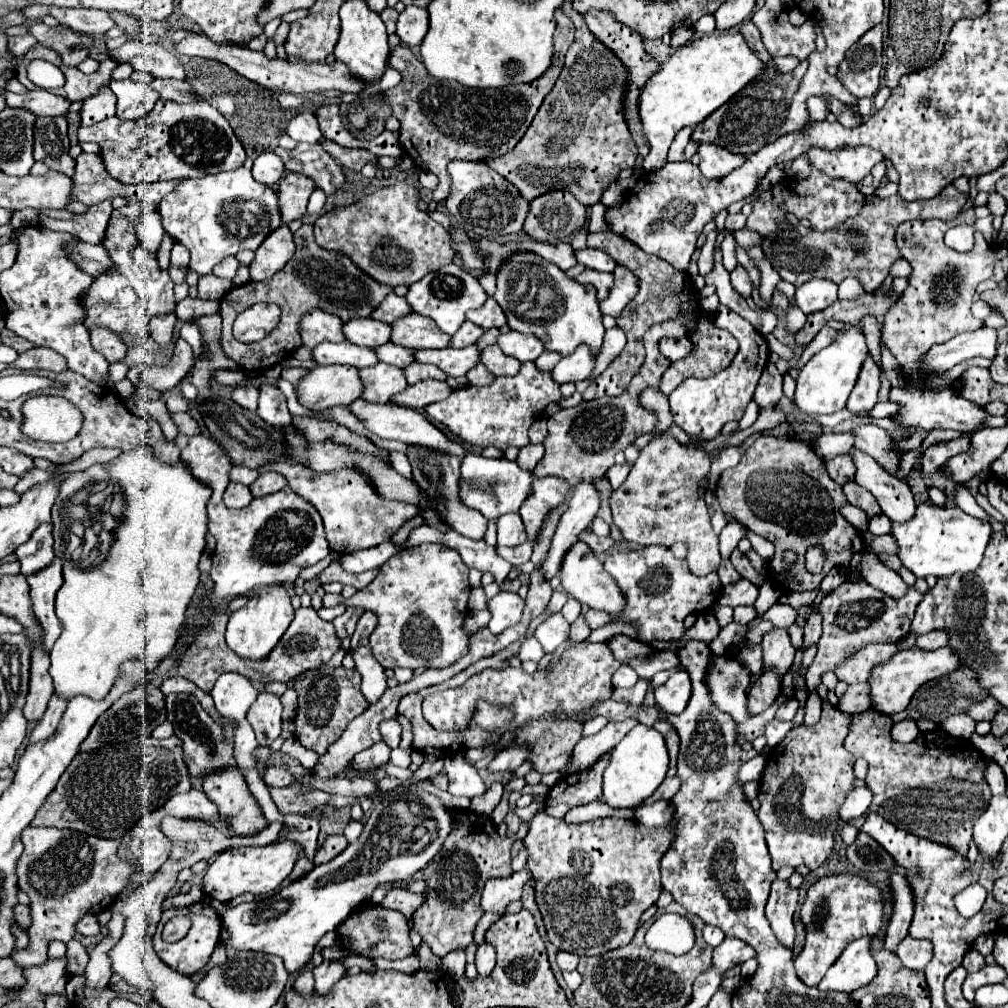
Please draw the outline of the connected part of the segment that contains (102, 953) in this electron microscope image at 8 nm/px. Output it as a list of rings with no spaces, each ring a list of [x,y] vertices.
[[[114,913],[112,919],[108,921],[108,931],[110,931],[108,937],[104,937],[94,947],[94,951],[90,953],[90,961],[88,961],[86,971],[84,971],[86,985],[90,985],[90,987],[106,987],[110,983],[110,977],[112,977],[112,961],[108,957],[108,951],[122,937],[122,917],[118,917],[118,913]]]

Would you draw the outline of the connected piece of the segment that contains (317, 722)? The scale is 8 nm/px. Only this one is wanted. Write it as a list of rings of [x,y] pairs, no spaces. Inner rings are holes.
[[[344,667],[336,669],[332,675],[304,673],[294,681],[294,691],[298,693],[298,709],[294,717],[296,739],[318,755],[324,755],[326,749],[342,735],[346,725],[368,709],[368,701],[360,693],[360,673],[346,671]]]

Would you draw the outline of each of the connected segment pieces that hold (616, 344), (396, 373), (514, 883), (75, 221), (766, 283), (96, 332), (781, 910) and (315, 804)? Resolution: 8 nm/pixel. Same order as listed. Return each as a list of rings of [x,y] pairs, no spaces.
[[[614,327],[614,329],[606,330],[604,335],[604,345],[602,345],[602,353],[598,355],[596,365],[594,365],[594,371],[590,373],[588,379],[598,377],[598,375],[610,365],[610,361],[624,349],[624,345],[626,345],[626,335],[622,333],[622,329]]]
[[[376,363],[372,367],[360,369],[360,381],[364,385],[362,397],[366,401],[378,401],[378,403],[390,401],[390,395],[398,393],[400,389],[406,389],[408,385],[402,369],[386,363]]]
[[[524,868],[506,877],[506,879],[490,879],[482,891],[482,909],[490,913],[502,915],[508,903],[520,899],[524,885],[532,879],[528,868]]]
[[[100,201],[86,209],[86,213],[74,215],[72,219],[52,219],[52,217],[40,217],[40,223],[50,231],[62,231],[70,233],[86,243],[102,243],[102,233],[106,231],[106,225],[110,221],[112,213],[112,201]]]
[[[752,259],[754,267],[760,271],[760,297],[770,303],[772,299],[772,289],[780,281],[778,273],[772,269],[772,265],[766,259]]]
[[[92,329],[90,331],[90,343],[94,351],[98,351],[108,363],[118,363],[126,357],[128,347],[122,343],[120,335],[110,333],[108,329]]]
[[[776,879],[766,903],[766,917],[776,937],[792,949],[794,945],[794,911],[798,905],[798,889],[792,889],[788,881]]]
[[[290,785],[286,789],[270,789],[270,795],[274,799],[274,803],[278,805],[280,813],[310,813],[322,805],[328,807],[350,807],[352,803],[356,803],[354,797],[338,797],[338,795],[330,795],[330,793],[322,793],[322,791],[310,791],[306,793],[304,787],[298,785]]]

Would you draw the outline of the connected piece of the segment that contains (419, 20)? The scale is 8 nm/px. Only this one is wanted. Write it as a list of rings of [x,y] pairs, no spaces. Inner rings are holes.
[[[406,7],[400,17],[398,17],[398,25],[396,25],[396,35],[400,37],[400,41],[408,47],[416,47],[422,43],[424,35],[428,31],[428,11],[422,7]]]

